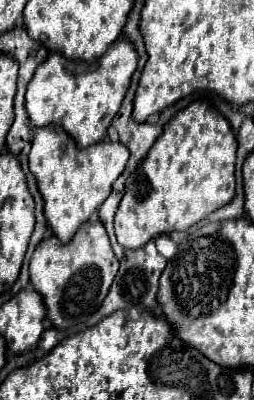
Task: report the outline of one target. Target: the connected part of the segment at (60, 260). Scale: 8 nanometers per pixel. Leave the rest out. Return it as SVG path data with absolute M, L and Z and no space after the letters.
M89 220L81 224L75 232L75 238L69 242L61 242L57 236L41 240L29 262L31 284L43 296L47 318L55 328L71 328L85 322L101 306L117 270L119 260L113 254L101 220Z

